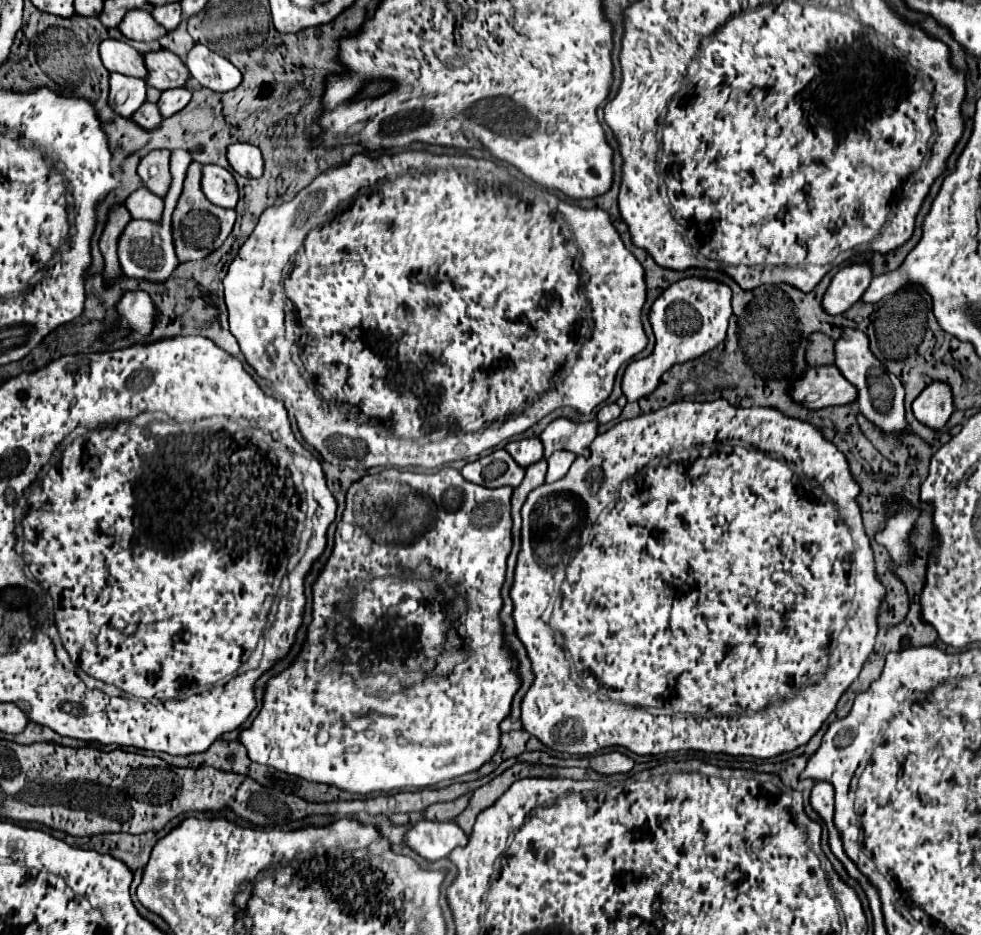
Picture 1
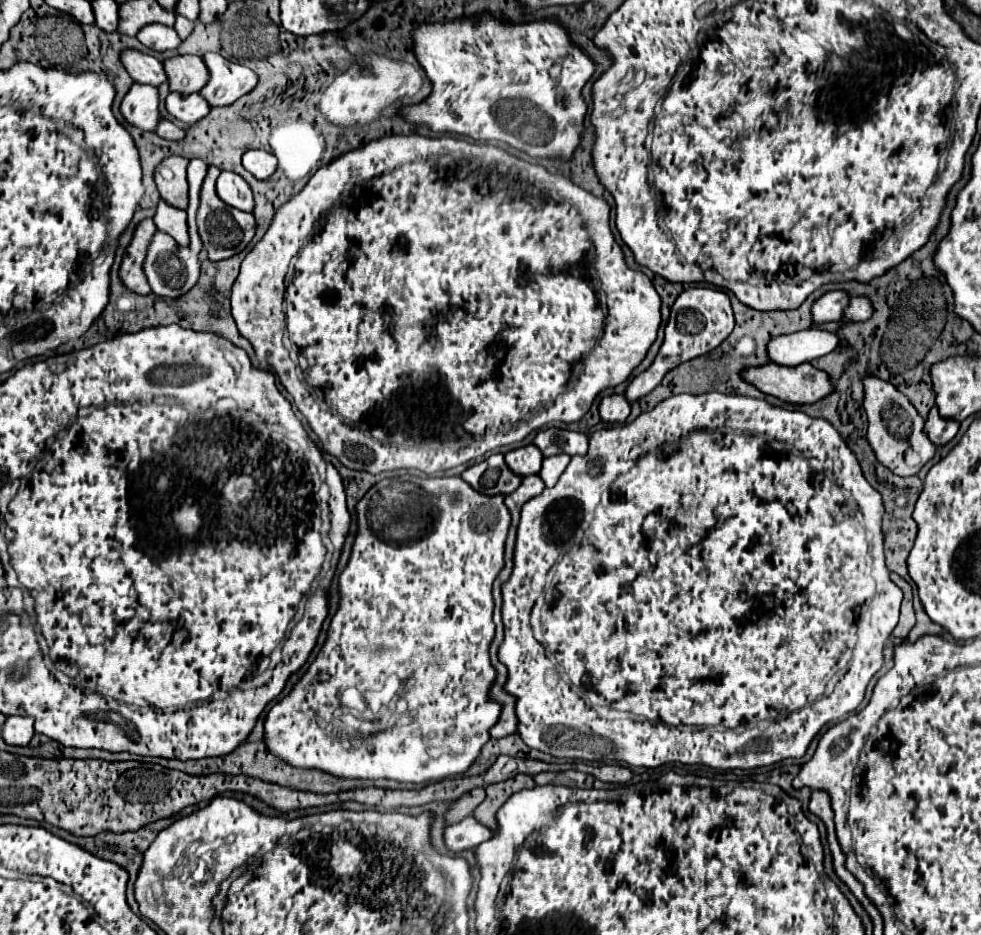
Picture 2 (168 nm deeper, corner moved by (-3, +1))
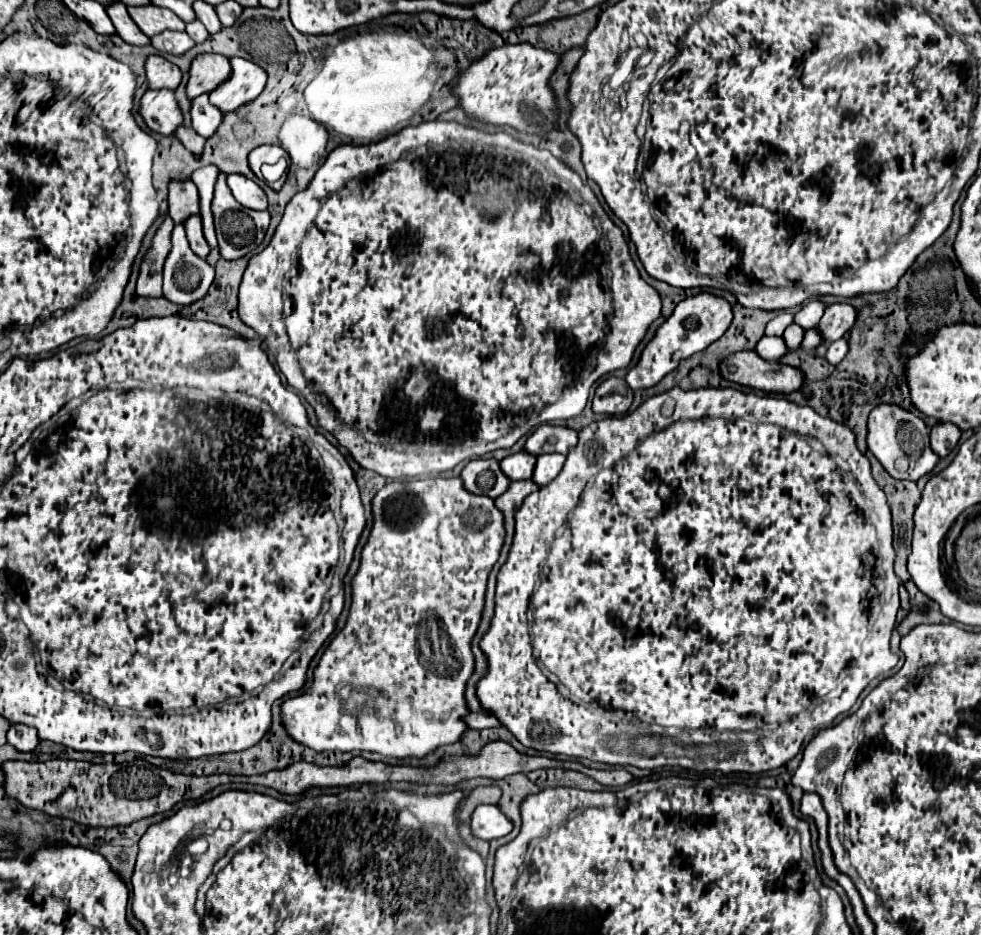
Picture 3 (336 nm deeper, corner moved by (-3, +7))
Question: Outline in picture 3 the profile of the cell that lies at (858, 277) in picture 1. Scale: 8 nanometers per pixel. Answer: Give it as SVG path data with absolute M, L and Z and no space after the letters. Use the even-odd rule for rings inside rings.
M808 302L808 304L804 304L804 308L798 314L794 314L794 324L802 326L804 330L810 330L818 324L822 312L824 312L822 302Z

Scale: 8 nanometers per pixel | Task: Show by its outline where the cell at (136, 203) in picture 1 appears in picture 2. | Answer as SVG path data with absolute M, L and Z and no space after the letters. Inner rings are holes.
M160 200L154 212L154 224L158 230L170 234L180 246L188 244L188 230L186 230L186 212L172 208L168 202Z

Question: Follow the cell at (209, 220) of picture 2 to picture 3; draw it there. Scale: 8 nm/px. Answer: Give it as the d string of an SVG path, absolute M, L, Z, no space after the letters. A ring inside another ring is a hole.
M220 174L218 182L216 182L216 192L214 192L214 200L212 200L212 212L214 212L214 224L216 224L220 254L222 254L224 260L242 258L242 256L254 252L262 244L264 234L266 234L268 224L270 224L270 212L266 212L266 210L256 212L256 210L248 210L248 208L240 206L232 198L232 192L228 190L226 174Z

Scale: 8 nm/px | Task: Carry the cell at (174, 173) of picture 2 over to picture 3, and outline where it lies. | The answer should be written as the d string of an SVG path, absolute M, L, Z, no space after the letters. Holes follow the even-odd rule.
M190 180L172 182L168 204L170 204L168 214L176 224L184 224L184 220L188 220L192 214L200 214L200 200L198 200L196 184Z

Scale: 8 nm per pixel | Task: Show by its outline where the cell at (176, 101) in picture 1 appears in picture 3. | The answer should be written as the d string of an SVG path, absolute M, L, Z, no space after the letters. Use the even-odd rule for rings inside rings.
M202 94L200 98L192 100L190 114L192 114L192 128L204 138L210 138L212 134L216 134L224 118L224 114L220 114L220 110L216 110L216 106L210 104L208 94Z

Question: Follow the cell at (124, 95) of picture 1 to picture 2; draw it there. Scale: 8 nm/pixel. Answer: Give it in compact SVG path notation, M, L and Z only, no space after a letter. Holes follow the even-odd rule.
M132 84L120 104L120 112L128 124L152 132L160 120L158 112L158 90L152 86Z

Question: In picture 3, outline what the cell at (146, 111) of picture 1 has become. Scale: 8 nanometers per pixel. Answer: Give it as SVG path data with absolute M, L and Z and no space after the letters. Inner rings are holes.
M180 126L180 128L176 130L176 138L178 138L192 154L196 154L196 156L202 154L204 144L206 144L206 138L198 136L192 128L184 128L184 126Z

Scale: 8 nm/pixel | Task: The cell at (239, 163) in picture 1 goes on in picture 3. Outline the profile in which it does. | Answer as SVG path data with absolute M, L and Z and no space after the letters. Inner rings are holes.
M258 146L250 152L248 160L250 160L250 168L252 172L262 180L260 174L260 166L262 164L276 164L280 158L288 158L288 154L280 148L280 146Z

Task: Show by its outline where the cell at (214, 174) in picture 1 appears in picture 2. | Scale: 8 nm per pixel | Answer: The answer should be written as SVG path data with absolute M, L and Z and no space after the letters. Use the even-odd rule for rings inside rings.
M222 170L220 176L218 176L218 180L216 180L216 194L228 206L244 210L244 212L250 212L252 206L254 206L252 190L250 190L248 182L242 176L238 176L234 172L228 172L228 170Z

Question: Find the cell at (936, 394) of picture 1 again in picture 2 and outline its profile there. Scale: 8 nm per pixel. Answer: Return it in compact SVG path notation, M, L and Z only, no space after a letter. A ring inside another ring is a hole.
M934 406L930 412L928 412L928 418L926 418L926 432L928 432L928 438L932 440L932 444L946 444L950 442L956 432L958 432L958 424L952 422L952 420L944 420L938 412L938 408Z

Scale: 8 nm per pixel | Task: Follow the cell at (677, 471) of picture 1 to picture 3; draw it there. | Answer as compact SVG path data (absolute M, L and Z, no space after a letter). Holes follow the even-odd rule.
M672 388L668 392L662 392L662 394L656 394L648 400L644 400L634 412L630 412L626 416L602 418L602 420L596 420L590 426L582 428L578 432L578 444L566 456L566 464L564 464L562 472L550 484L546 484L544 488L538 488L538 492L532 492L522 502L520 510L516 512L516 536L514 536L510 556L498 572L494 616L490 620L488 632L480 640L480 650L484 652L484 656L488 660L488 672L478 680L476 696L482 704L482 708L492 712L506 730L510 730L526 748L534 748L538 752L548 752L577 759L586 758L586 760L602 762L602 764L610 764L610 766L636 766L636 768L648 768L648 770L654 770L660 766L680 766L680 768L698 770L698 772L720 770L724 774L730 774L730 772L760 774L760 772L776 770L800 752L800 746L808 736L812 736L814 732L818 732L822 728L832 726L836 716L848 712L856 704L860 692L874 678L878 678L884 672L890 672L898 664L898 654L894 654L890 650L890 634L896 628L896 612L900 608L900 598L898 598L900 578L894 574L894 558L896 558L896 552L892 548L892 516L890 516L890 508L886 506L886 496L880 488L876 488L876 482L870 474L870 462L858 450L856 434L846 424L840 424L840 422L834 422L826 416L820 416L810 406L798 406L786 398L768 398L768 396L744 394L744 392L738 392L734 388L698 388L698 390ZM668 400L674 400L674 408L676 408L672 412L672 416L662 414L662 408ZM810 436L816 436L816 442L820 442L824 446L822 452L818 452L814 448L814 444L810 442Z

